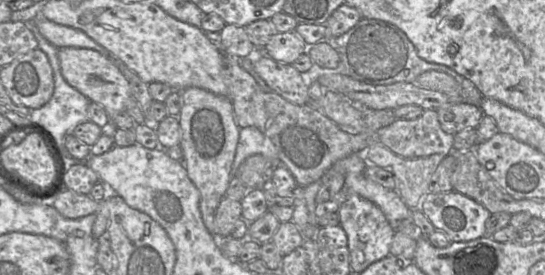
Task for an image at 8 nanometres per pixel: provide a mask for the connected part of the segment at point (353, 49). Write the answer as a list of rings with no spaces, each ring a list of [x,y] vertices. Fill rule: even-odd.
[[[361,18],[346,33],[336,38],[327,38],[321,42],[328,42],[339,53],[340,65],[337,69],[340,73],[361,83],[368,85],[413,83],[420,74],[429,70],[436,70],[449,74],[460,84],[462,103],[481,104],[483,96],[469,79],[446,65],[431,63],[420,58],[415,46],[406,34],[391,23]]]

